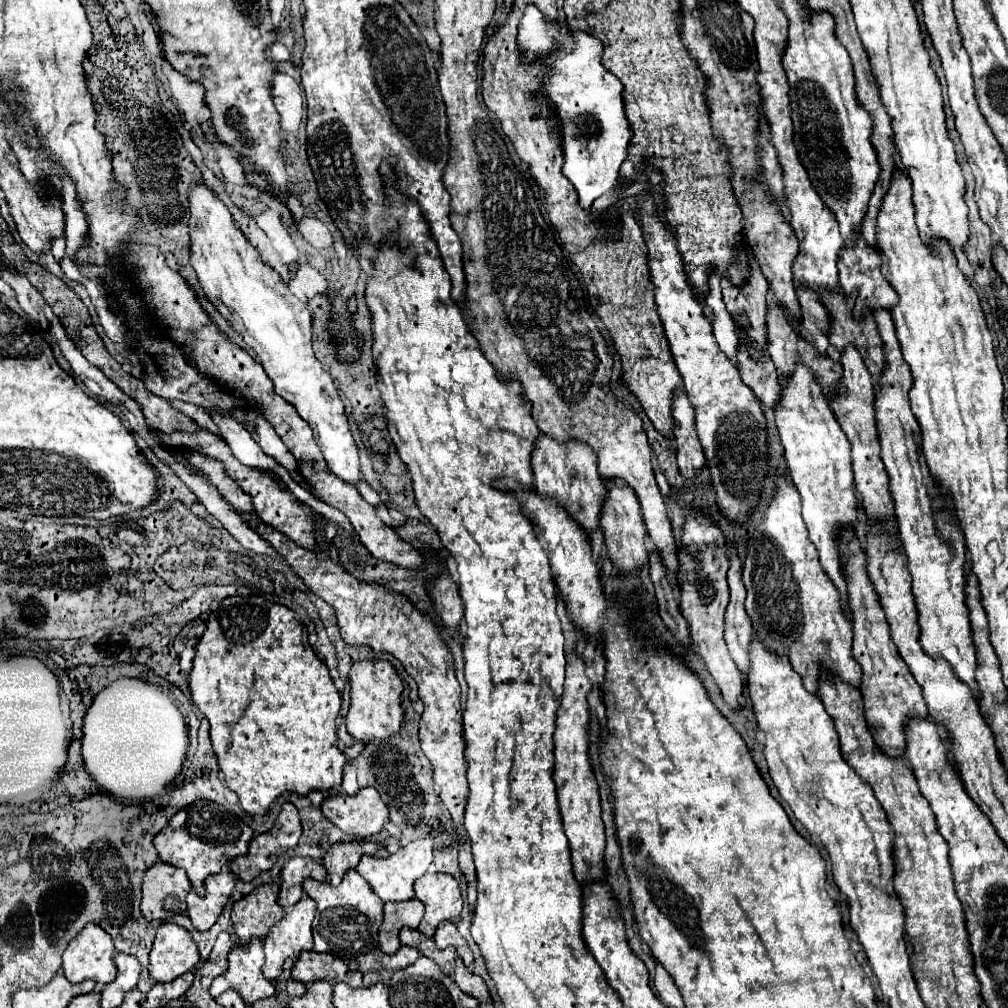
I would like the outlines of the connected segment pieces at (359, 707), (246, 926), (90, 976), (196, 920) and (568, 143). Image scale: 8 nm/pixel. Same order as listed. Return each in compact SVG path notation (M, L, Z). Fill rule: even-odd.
M359 660L353 662L349 670L349 686L351 686L351 706L347 714L347 732L361 738L389 738L401 730L403 708L401 708L401 692L403 682L399 680L393 664L389 660Z
M263 884L257 886L251 894L243 896L233 904L231 920L235 934L239 936L239 944L247 944L253 936L263 938L273 924L283 918L283 908L277 902L279 884Z
M87 924L67 946L63 970L69 982L95 980L109 984L115 980L113 940L97 924Z
M231 872L213 874L205 880L207 894L199 896L195 892L187 894L187 912L197 930L209 930L219 914L223 912L225 904L229 902L229 896L235 888L235 876Z
M527 6L525 14L519 22L519 46L527 60L533 58L545 58L547 66L551 68L551 76L545 84L545 94L549 96L555 112L561 118L561 132L563 132L563 174L571 180L579 194L579 206L587 210L595 198L611 190L617 182L619 168L627 158L627 148L633 138L633 130L629 124L629 118L625 114L623 106L623 84L601 64L603 56L603 44L601 40L589 36L587 32L569 32L563 18L549 20L537 10L535 6Z

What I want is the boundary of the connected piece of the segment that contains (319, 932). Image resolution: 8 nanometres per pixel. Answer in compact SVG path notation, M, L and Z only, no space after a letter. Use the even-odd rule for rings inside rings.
M355 868L345 872L339 886L305 878L303 888L317 902L317 914L313 922L313 940L315 940L313 950L333 952L333 956L341 956L345 962L349 962L359 954L377 948L377 930L383 920L383 900L379 900L379 896L373 894L371 886L363 880L363 876Z

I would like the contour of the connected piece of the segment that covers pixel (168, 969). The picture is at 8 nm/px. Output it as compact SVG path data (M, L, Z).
M163 922L153 940L149 954L149 974L155 982L171 982L177 976L193 970L199 962L197 944L191 938L191 932Z

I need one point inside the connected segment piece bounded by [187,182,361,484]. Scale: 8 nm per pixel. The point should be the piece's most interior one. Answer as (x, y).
(251, 295)

